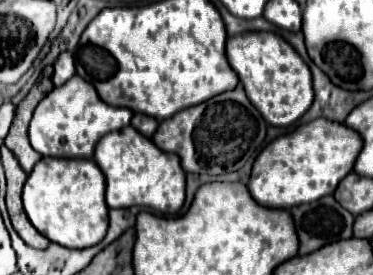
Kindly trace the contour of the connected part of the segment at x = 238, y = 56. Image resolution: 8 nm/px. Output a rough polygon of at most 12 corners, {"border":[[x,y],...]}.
{"border":[[274,32],[228,38],[226,56],[272,126],[314,100],[312,74]]}

